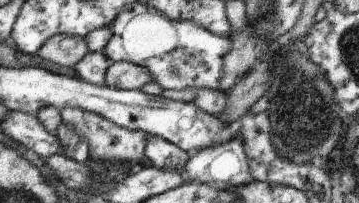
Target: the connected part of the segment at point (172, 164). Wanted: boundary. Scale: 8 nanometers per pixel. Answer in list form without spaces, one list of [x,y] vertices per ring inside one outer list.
[[[157,136],[146,141],[145,157],[158,170],[179,170],[188,160],[182,149]]]

